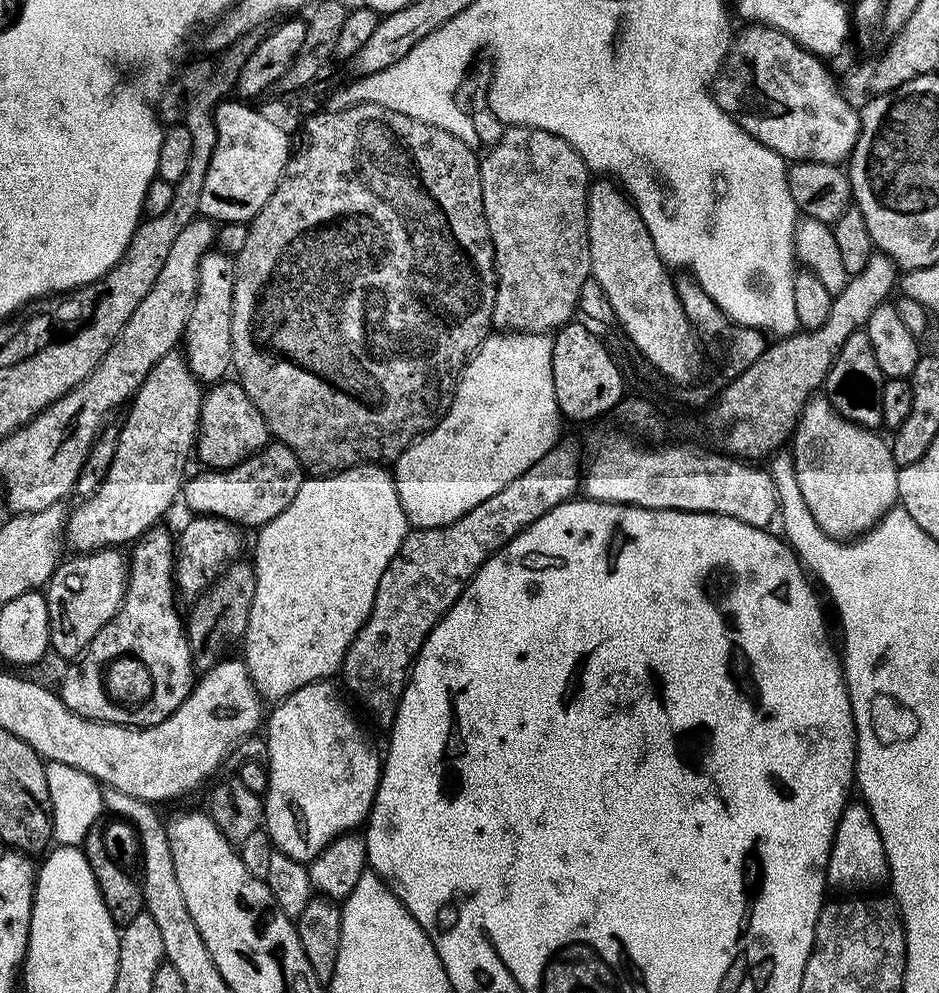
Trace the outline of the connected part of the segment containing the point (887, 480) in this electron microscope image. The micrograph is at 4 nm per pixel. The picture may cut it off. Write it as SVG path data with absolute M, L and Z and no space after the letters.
M816 394L800 411L800 419L796 421L796 431L790 441L790 448L796 451L794 463L798 490L802 490L802 498L806 498L806 506L810 514L814 514L814 522L828 536L841 542L847 542L857 536L863 536L875 528L891 508L897 507L898 471L892 457L891 443L879 436L880 432L864 428L848 421L832 408L831 402L823 395Z

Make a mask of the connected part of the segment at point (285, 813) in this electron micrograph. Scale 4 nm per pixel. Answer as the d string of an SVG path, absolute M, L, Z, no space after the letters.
M316 681L300 687L290 695L284 697L273 708L266 720L268 732L265 731L264 737L268 748L268 788L263 795L264 801L264 829L271 836L273 847L295 861L311 863L314 857L318 855L332 840L341 834L353 831L358 825L360 827L367 821L367 816L372 811L374 798L377 796L378 786L380 785L380 775L383 772L383 757L378 754L375 746L368 740L367 736L362 733L355 718L344 704L339 692L331 685L329 681Z

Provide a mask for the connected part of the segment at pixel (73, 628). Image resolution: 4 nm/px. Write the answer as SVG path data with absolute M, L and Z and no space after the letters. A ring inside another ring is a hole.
M119 549L81 553L57 565L44 593L47 598L48 638L51 651L74 660L87 651L90 642L120 609L127 588L128 560Z

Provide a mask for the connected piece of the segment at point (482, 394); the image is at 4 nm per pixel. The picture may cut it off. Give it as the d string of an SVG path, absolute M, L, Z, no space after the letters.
M500 330L495 334L489 335L484 343L472 353L468 363L464 365L464 370L460 373L456 382L456 390L452 393L452 405L448 407L444 417L429 432L417 438L394 461L394 479L398 498L402 502L402 510L407 514L409 523L416 528L441 528L458 518L462 518L462 514L474 510L474 506L486 502L486 498L494 498L494 494L498 494L498 490L510 486L510 482L514 482L514 478L518 478L526 470L530 470L530 466L534 466L534 462L538 462L550 449L557 447L559 440L556 439L560 436L562 417L554 394L552 336L539 332L517 332L515 330Z

